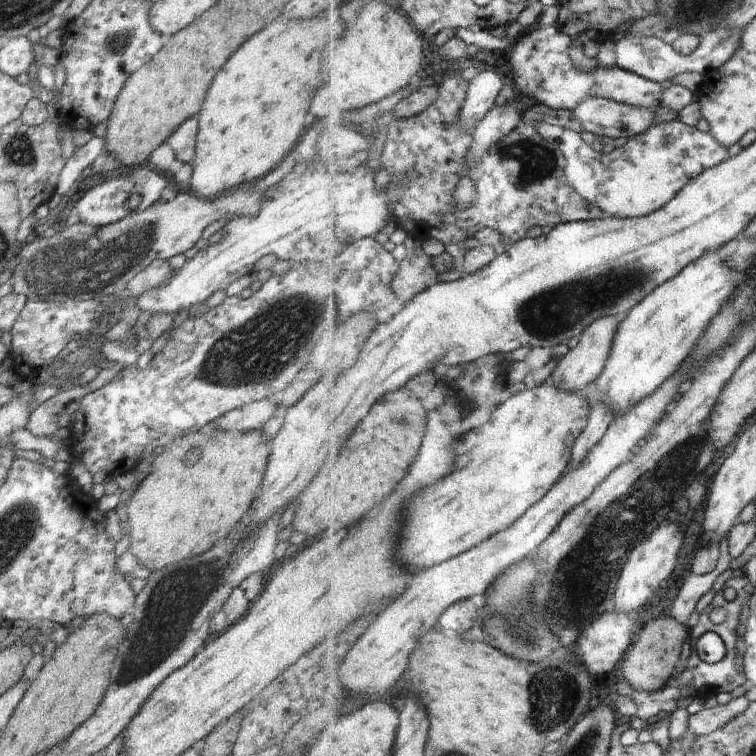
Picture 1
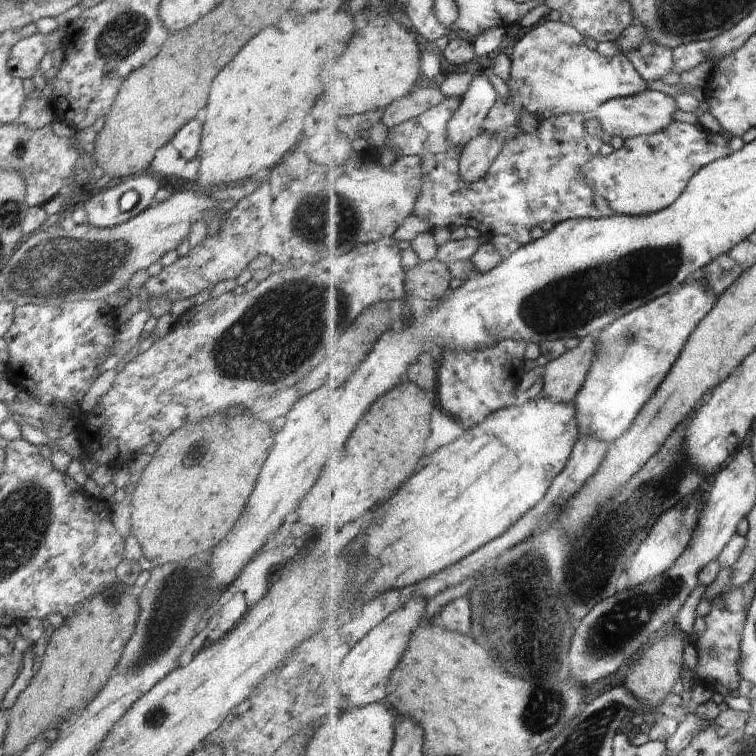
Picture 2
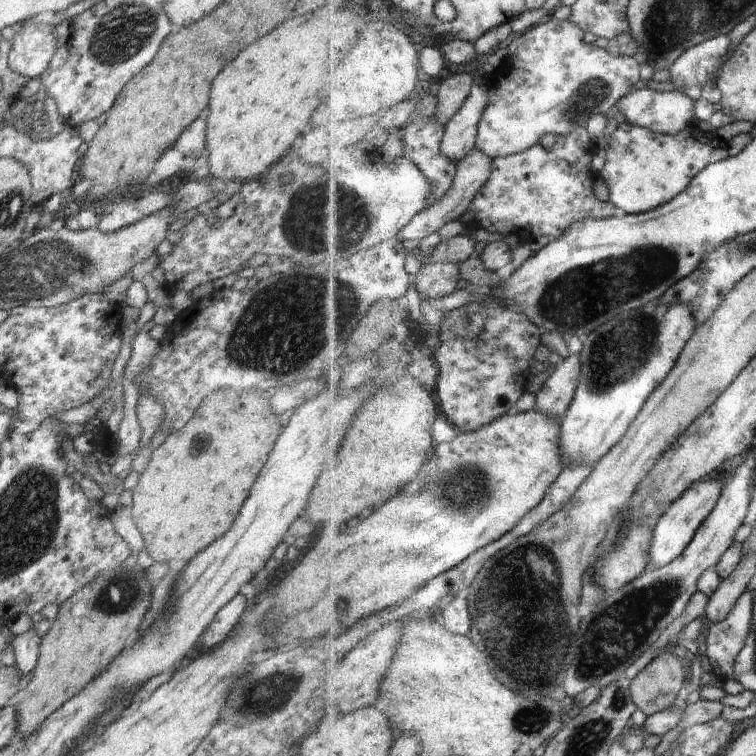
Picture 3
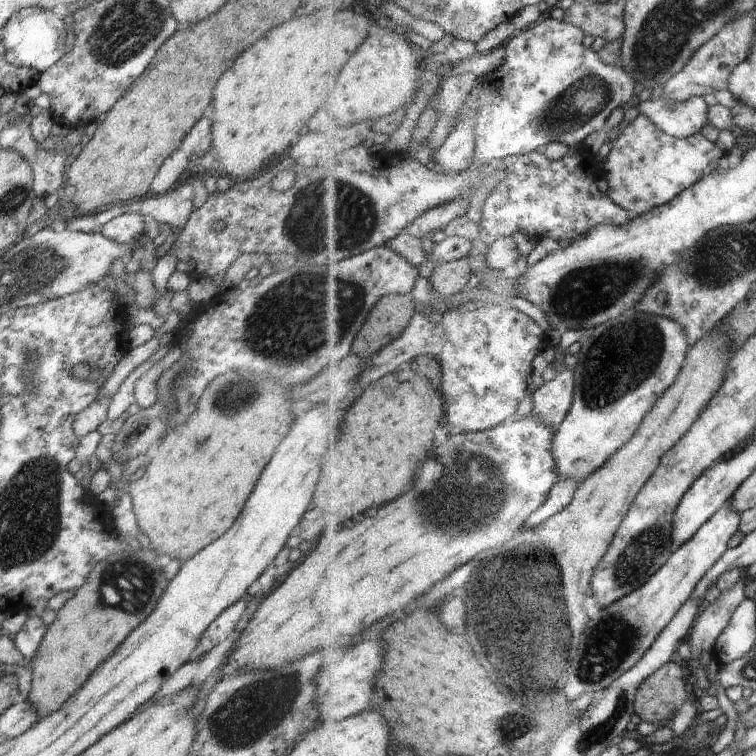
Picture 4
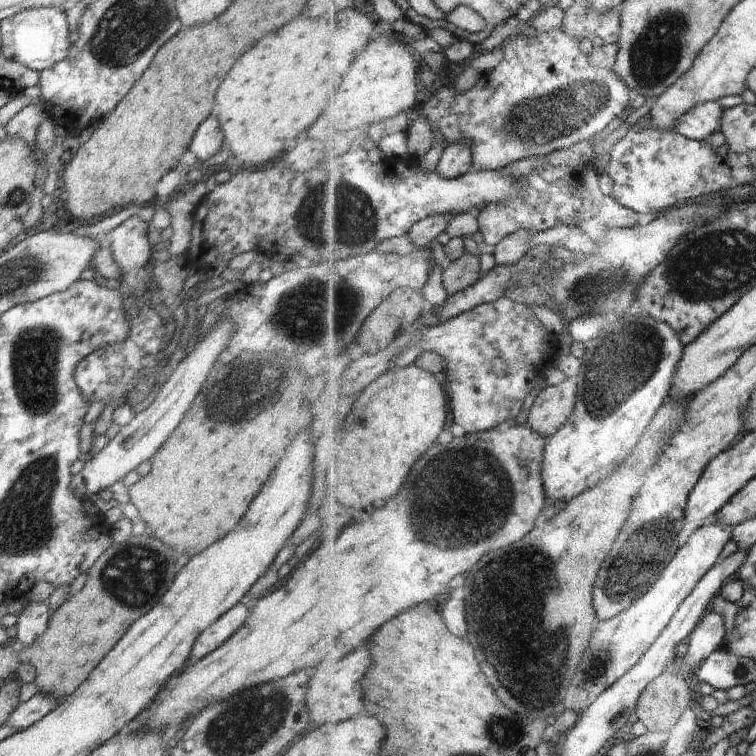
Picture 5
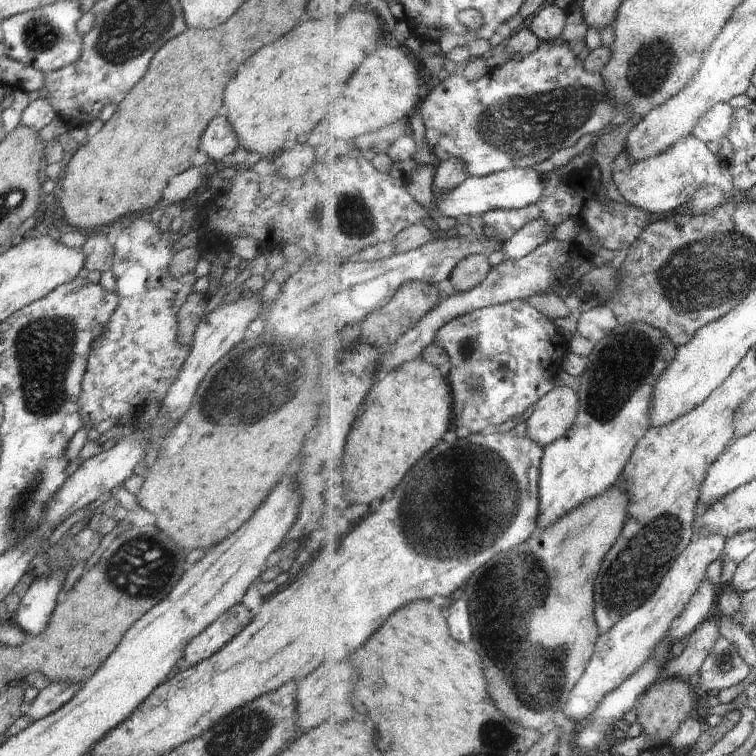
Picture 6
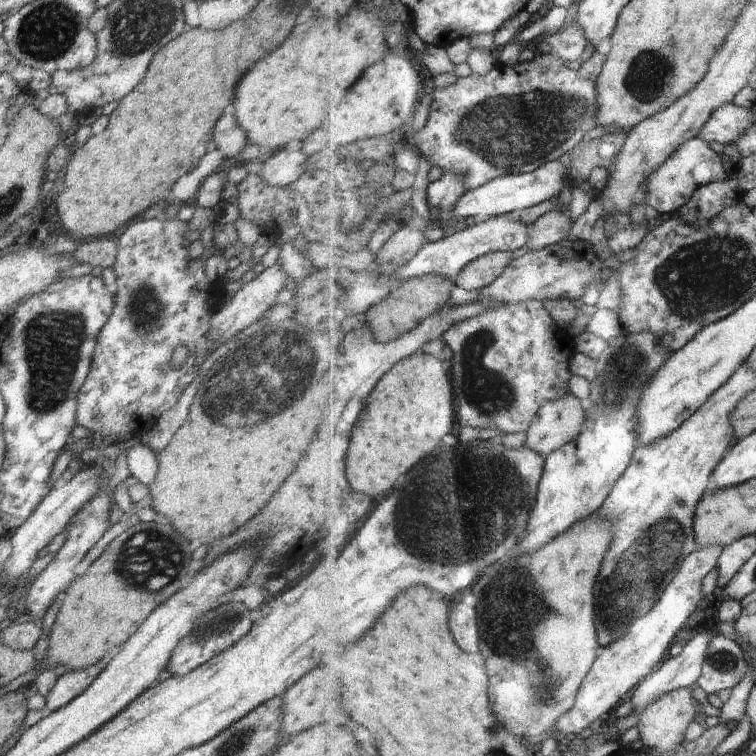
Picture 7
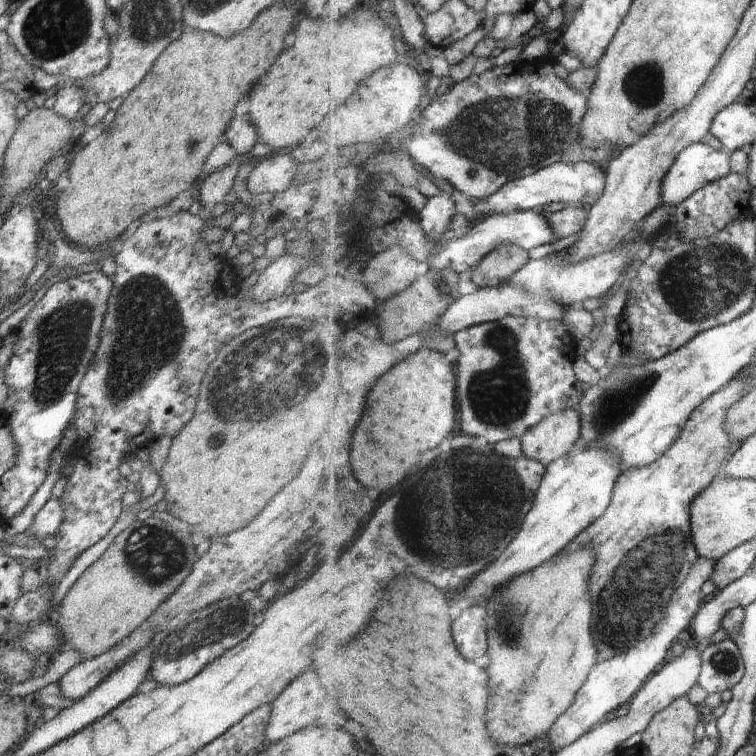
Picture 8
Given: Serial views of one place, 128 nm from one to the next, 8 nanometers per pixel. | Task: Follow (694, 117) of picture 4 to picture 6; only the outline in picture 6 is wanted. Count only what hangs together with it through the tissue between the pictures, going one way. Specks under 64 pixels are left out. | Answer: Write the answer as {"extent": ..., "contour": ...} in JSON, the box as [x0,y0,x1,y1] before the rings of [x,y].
{"extent":[693,103,738,143],"contour":[[[720,103],[712,106],[701,118],[695,127],[693,136],[704,143],[713,140],[730,139],[731,131],[734,129],[738,110],[728,103]]]}

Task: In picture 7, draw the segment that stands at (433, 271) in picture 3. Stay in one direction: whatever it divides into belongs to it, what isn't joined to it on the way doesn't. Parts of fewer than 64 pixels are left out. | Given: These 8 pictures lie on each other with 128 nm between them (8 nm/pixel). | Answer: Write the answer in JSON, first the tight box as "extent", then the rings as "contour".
{"extent":[456,252,512,290],"contour":[[[492,252],[481,256],[464,268],[456,284],[466,290],[484,290],[494,284],[508,266],[512,266],[512,252]]]}

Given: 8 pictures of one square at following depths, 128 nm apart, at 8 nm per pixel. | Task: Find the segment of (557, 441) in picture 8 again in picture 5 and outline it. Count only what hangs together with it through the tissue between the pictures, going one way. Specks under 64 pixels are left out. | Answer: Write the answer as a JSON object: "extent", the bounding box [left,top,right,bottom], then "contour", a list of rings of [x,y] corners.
{"extent":[527,377,578,438],"contour":[[[568,377],[558,386],[544,386],[529,413],[527,424],[546,438],[557,434],[576,411],[578,394],[576,377]]]}

